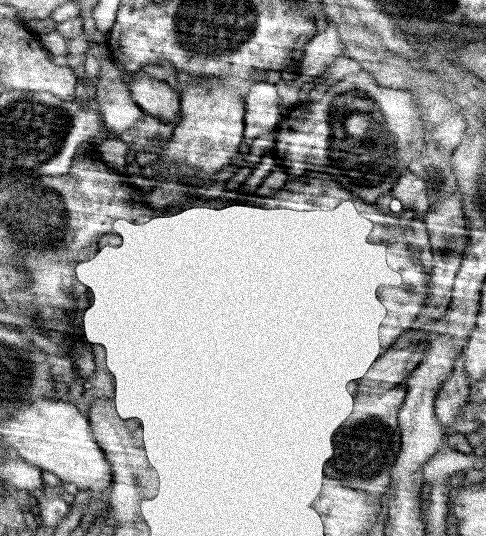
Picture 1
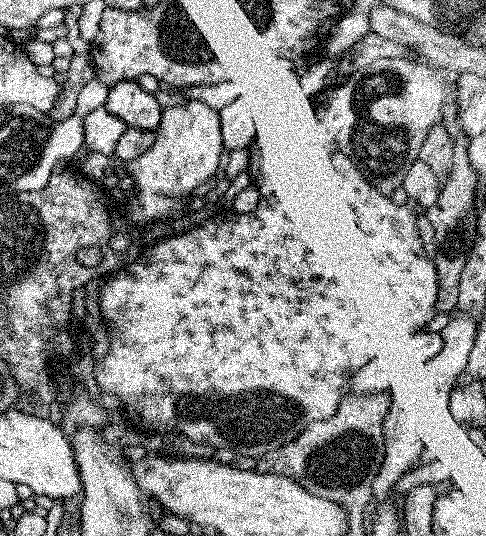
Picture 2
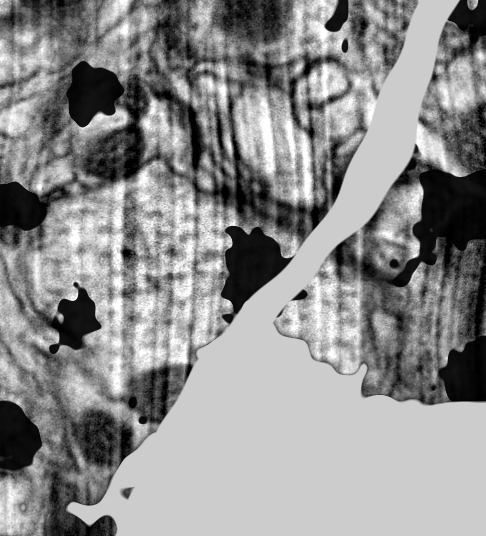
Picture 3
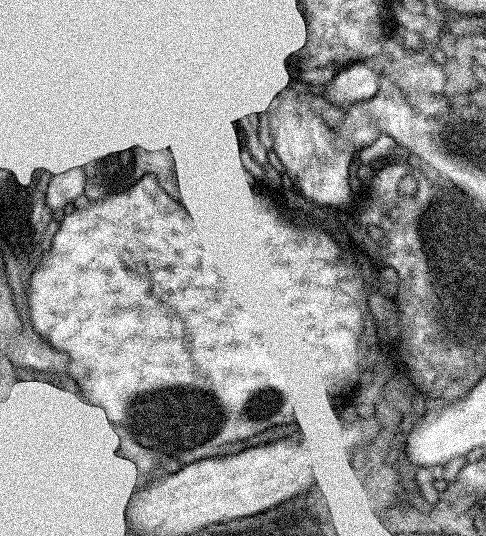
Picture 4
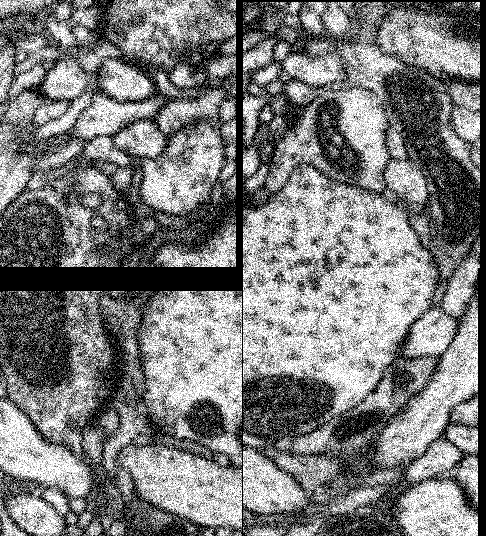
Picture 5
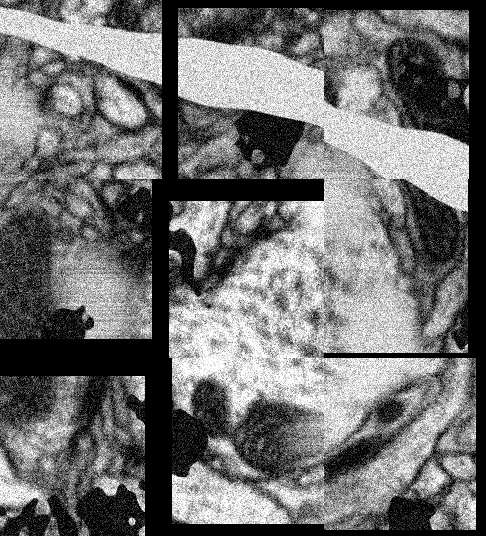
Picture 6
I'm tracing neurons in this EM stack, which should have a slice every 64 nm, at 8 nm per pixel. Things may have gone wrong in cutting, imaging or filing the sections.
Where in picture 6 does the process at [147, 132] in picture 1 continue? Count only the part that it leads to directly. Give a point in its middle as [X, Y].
[222, 149]

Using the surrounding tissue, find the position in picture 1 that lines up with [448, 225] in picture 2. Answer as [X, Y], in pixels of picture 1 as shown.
[444, 227]

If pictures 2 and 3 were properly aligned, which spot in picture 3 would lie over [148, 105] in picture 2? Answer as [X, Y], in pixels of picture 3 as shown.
[303, 85]

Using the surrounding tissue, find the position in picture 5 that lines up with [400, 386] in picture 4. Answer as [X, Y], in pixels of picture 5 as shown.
[103, 418]

